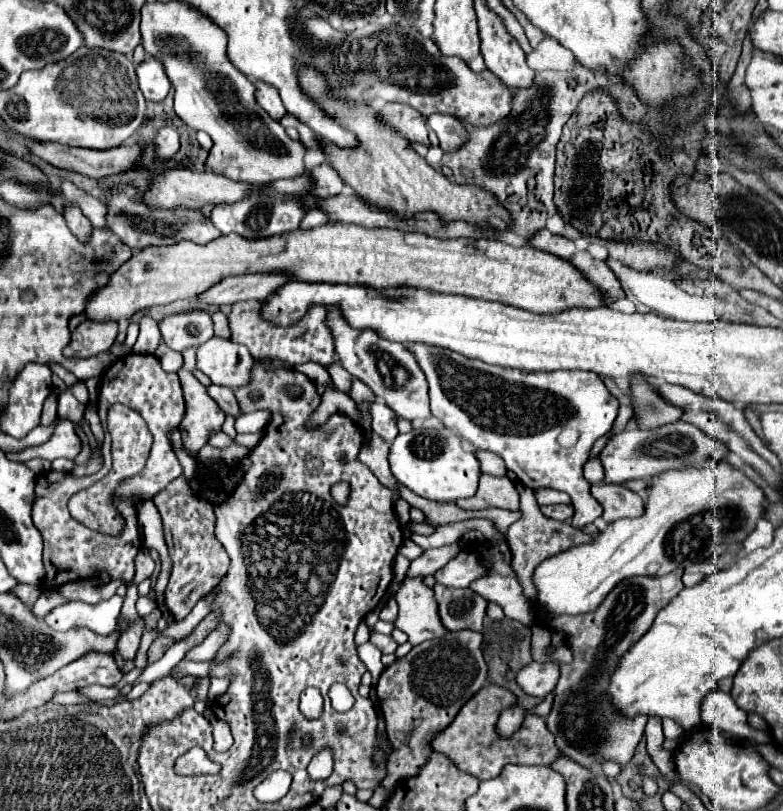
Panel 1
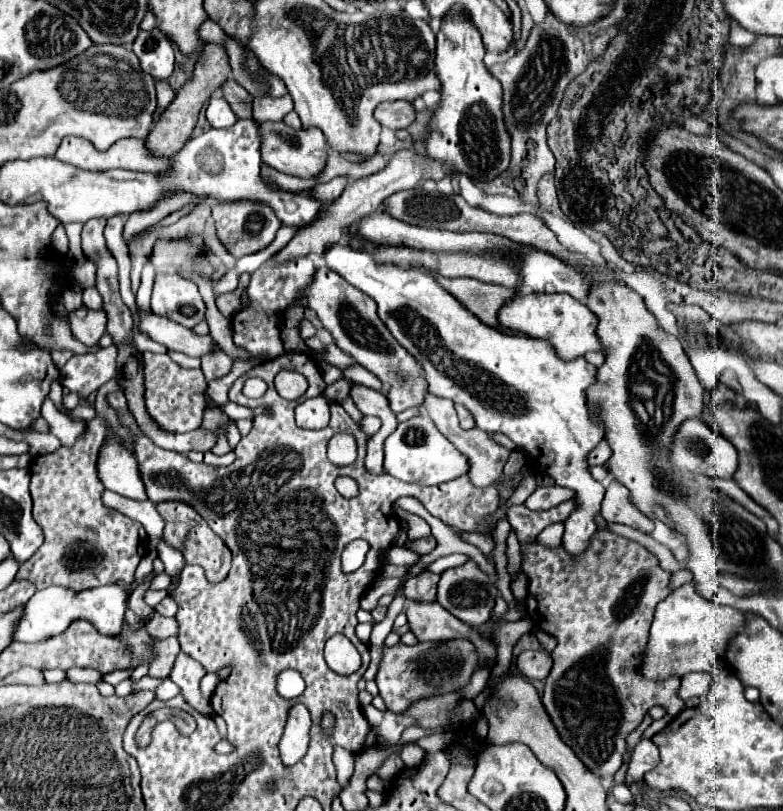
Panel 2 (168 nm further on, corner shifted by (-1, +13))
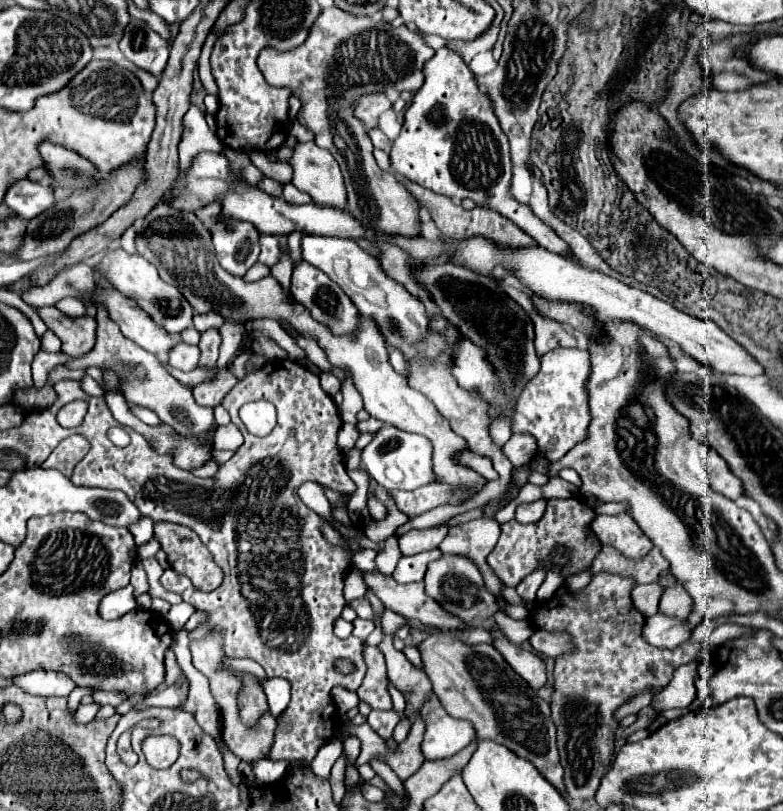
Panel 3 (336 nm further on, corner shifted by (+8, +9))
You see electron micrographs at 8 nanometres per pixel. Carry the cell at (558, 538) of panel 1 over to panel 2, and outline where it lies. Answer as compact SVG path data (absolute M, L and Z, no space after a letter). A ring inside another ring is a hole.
M596 531L590 541L590 549L586 549L586 553L578 559L566 555L562 545L546 549L540 543L534 543L526 549L526 557L522 557L522 571L528 577L526 609L532 623L536 629L540 627L558 641L552 651L554 667L546 679L542 695L544 707L550 711L562 741L576 753L576 757L596 777L604 781L612 779L622 767L628 733L642 723L652 705L666 707L670 717L676 717L686 707L684 701L678 699L678 677L652 681L640 673L654 609L670 593L670 573L660 569L658 559L640 543L628 541L612 531Z

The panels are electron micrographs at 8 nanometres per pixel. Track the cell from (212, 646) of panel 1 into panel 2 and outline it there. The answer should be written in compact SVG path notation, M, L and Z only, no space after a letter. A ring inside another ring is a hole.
M180 653L176 659L176 665L172 669L170 679L180 687L182 697L198 711L205 703L210 703L208 700L203 700L202 693L200 693L200 681L206 675L206 669L200 663L192 661L186 653Z

